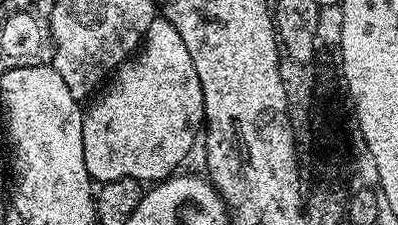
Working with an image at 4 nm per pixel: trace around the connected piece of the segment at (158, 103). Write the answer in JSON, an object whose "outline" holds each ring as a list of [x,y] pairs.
{"outline":[[[156,17],[149,25],[147,35],[138,48],[137,54],[128,59],[122,67],[114,72],[113,78],[106,84],[106,87],[107,92],[91,108],[86,108],[83,116],[85,169],[91,174],[92,180],[98,181],[99,183],[108,183],[109,181],[117,181],[118,179],[137,179],[140,181],[151,179],[150,181],[162,181],[176,174],[180,170],[179,162],[190,153],[191,146],[195,143],[195,134],[198,131],[200,134],[201,128],[205,123],[203,118],[203,90],[201,89],[201,81],[197,77],[197,69],[193,69],[193,57],[189,57],[189,49],[185,49],[185,41],[181,41],[181,33],[177,33],[177,29],[173,29],[173,25],[168,19]]]}

